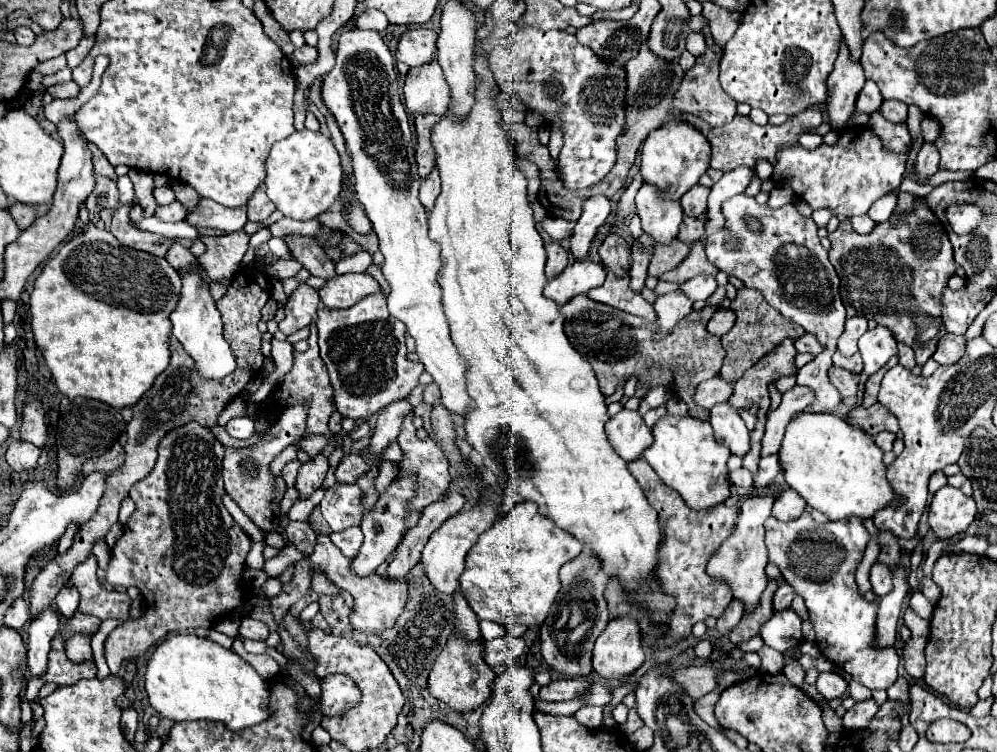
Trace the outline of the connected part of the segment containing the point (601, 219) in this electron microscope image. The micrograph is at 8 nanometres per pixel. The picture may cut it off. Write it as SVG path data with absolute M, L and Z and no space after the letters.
M593 195L591 199L585 201L583 205L583 215L577 221L577 227L571 237L571 255L573 257L583 257L587 255L589 243L593 241L597 229L605 223L605 219L611 213L611 199L605 195Z

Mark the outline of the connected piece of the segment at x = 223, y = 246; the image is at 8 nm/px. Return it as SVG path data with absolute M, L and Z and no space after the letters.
M233 231L223 235L203 235L201 241L207 245L207 251L199 257L199 263L207 275L213 281L231 281L247 253L249 235L245 231Z

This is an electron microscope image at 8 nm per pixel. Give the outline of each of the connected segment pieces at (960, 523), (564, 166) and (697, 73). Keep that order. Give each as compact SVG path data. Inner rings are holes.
M945 485L941 487L929 505L929 527L931 531L947 541L957 533L965 533L975 519L977 505L973 497L963 495L963 491Z
M519 23L515 41L507 49L491 49L489 67L501 91L517 95L529 109L537 109L553 123L559 107L565 103L563 135L565 143L559 153L559 172L563 185L571 191L585 189L601 181L615 165L615 139L623 127L625 69L603 63L593 51L577 49L575 35L559 29L535 29Z
M707 49L707 53L697 59L695 67L685 73L685 79L679 87L679 91L675 93L673 107L677 111L687 111L687 113L693 113L693 115L705 119L711 127L721 127L721 125L733 121L733 117L737 113L735 105L737 105L735 99L731 99L719 85L719 55L713 53L711 49Z

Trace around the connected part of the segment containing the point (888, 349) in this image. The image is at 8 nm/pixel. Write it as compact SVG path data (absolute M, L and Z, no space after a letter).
M877 325L859 339L859 353L863 357L863 373L873 375L879 371L893 355L897 355L897 343L889 329Z

